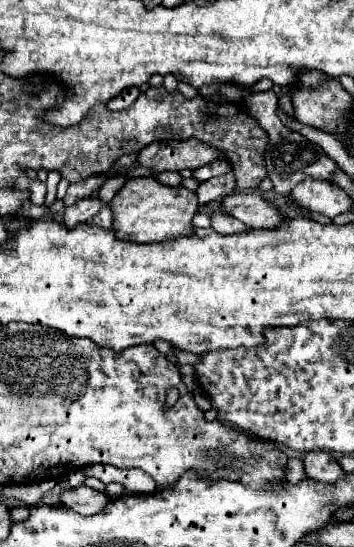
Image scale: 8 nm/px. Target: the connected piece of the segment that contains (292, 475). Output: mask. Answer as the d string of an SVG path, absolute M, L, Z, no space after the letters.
M287 458L287 466L285 466L285 478L289 482L297 482L301 480L301 476L305 474L303 470L303 462L299 458Z

